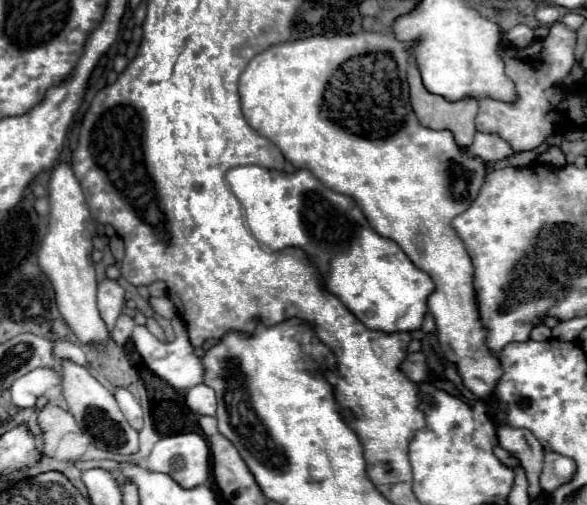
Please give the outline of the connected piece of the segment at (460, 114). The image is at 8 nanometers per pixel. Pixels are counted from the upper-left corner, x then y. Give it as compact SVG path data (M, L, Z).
M414 63L408 65L408 87L410 87L410 103L412 103L412 109L418 117L418 121L428 127L428 129L448 129L454 133L454 139L458 143L458 147L470 147L474 135L476 135L476 127L474 127L474 117L476 117L476 111L478 111L478 101L476 99L462 99L462 101L446 101L444 97L440 95L432 95L426 91L426 87L422 85L422 79L420 79L420 71Z

